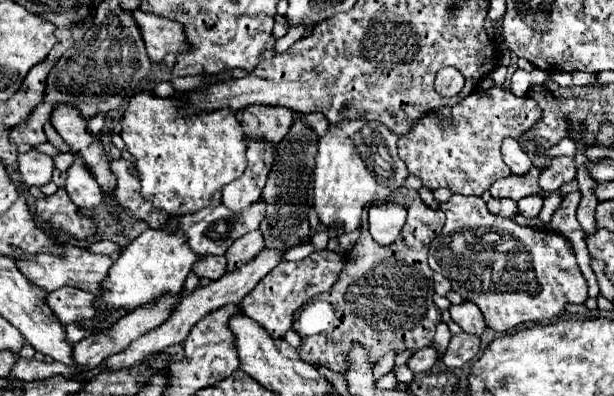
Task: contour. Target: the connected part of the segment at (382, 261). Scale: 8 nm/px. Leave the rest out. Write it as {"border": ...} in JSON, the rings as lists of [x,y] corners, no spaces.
{"border":[[[404,188],[404,208],[408,210],[406,224],[404,224],[398,240],[390,246],[380,246],[372,240],[372,236],[368,232],[368,222],[366,222],[366,210],[364,210],[362,234],[360,234],[358,242],[354,244],[354,248],[346,254],[344,304],[338,298],[340,296],[338,290],[332,288],[326,294],[326,298],[320,296],[316,300],[310,300],[306,304],[306,308],[302,310],[302,316],[298,320],[294,320],[294,330],[302,336],[302,346],[298,352],[300,352],[300,358],[304,362],[318,366],[320,358],[322,358],[322,366],[330,368],[332,372],[344,374],[350,368],[348,352],[350,352],[352,344],[362,344],[368,348],[368,362],[370,364],[376,364],[376,360],[390,350],[394,350],[396,354],[400,354],[402,350],[410,350],[414,354],[420,348],[432,346],[434,330],[436,330],[436,324],[440,322],[440,310],[432,302],[434,288],[432,288],[432,270],[428,268],[428,248],[430,248],[430,242],[442,230],[444,216],[442,216],[442,210],[428,208],[420,200],[418,192],[408,190],[408,188]]]}

